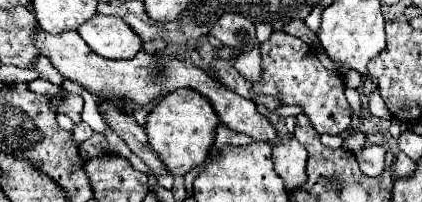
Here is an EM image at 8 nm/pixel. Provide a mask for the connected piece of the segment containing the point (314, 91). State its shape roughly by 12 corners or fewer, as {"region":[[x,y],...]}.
{"region":[[285,32],[261,44],[261,80],[227,60],[215,78],[243,98],[303,106],[321,134],[351,126],[339,74]]}

